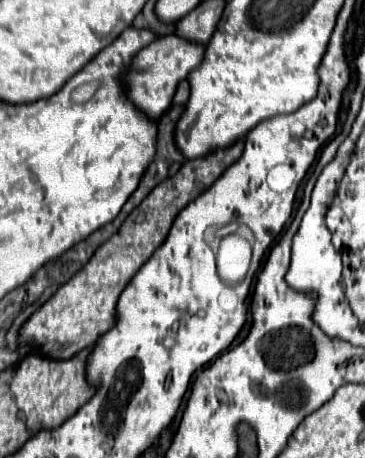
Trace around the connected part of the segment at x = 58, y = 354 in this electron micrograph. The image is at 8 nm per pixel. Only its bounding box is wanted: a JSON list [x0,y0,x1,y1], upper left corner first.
[20,138,246,358]

